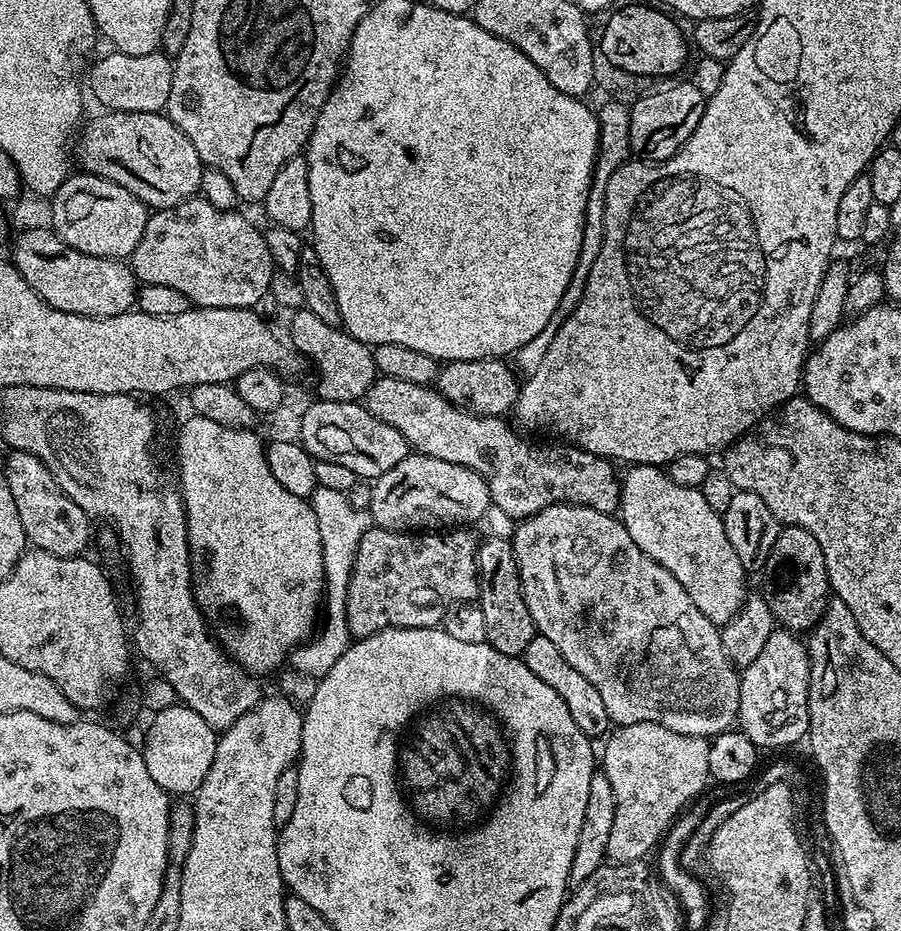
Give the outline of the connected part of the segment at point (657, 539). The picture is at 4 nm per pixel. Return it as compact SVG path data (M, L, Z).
M634 464L627 471L622 476L618 516L630 538L634 538L634 546L638 546L638 550L642 550L666 570L670 570L670 574L674 574L674 578L682 582L686 594L694 598L694 606L698 606L698 610L702 610L702 614L706 614L710 622L718 626L729 624L744 605L746 573L742 562L738 562L738 554L734 554L734 546L730 546L730 538L726 538L721 513L710 508L699 488L680 486L663 467Z

